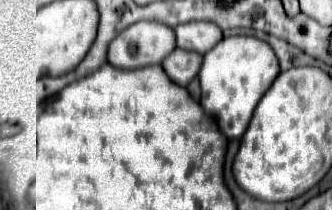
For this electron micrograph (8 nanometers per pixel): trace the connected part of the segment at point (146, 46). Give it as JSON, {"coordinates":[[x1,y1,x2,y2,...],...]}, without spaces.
{"coordinates":[[139,21,109,45,109,63,121,69,159,65,177,47,173,29,157,21]]}

